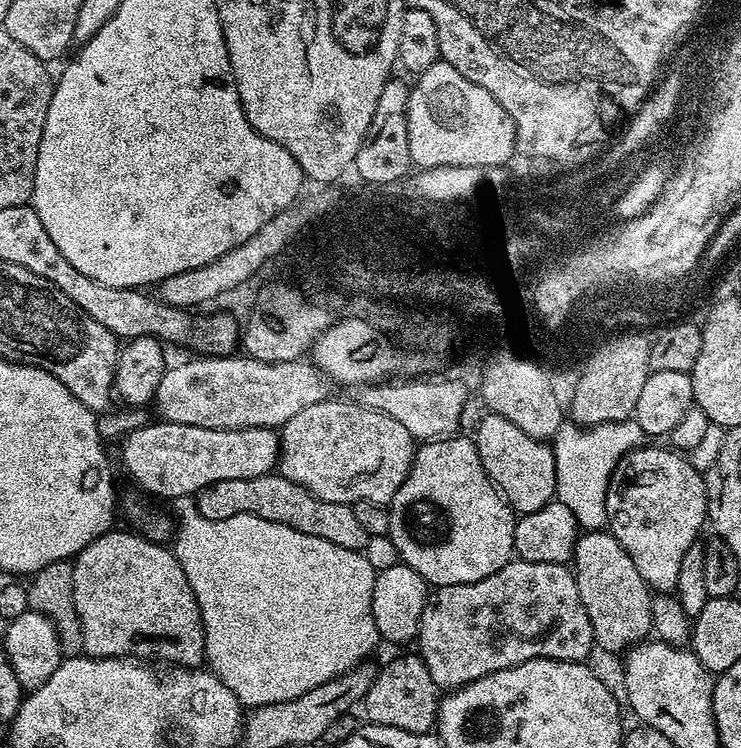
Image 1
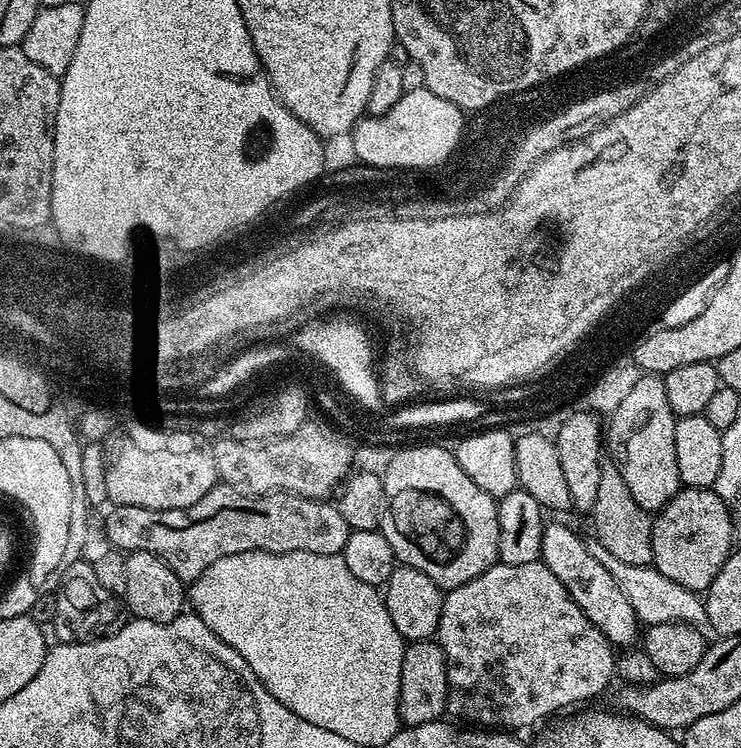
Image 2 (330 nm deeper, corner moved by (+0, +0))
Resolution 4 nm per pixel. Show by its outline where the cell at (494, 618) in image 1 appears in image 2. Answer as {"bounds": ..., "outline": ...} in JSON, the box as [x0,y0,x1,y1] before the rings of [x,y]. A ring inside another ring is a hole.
{"bounds":[435,560,617,730],"outline":[[[540,560],[526,562],[526,566],[497,562],[478,578],[447,589],[435,639],[448,660],[447,711],[453,712],[457,721],[484,730],[528,728],[571,704],[602,695],[617,675],[613,645],[582,614],[566,586]]]}

